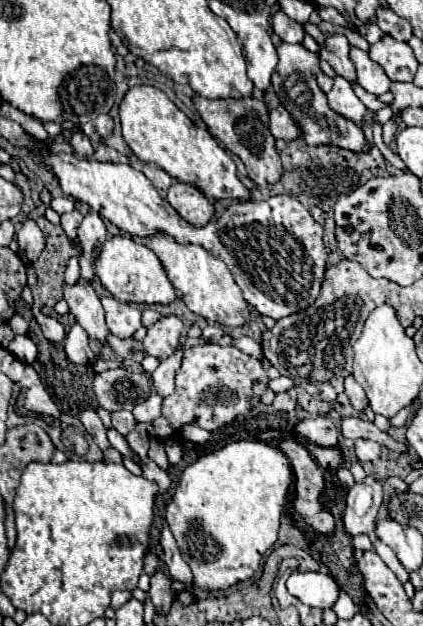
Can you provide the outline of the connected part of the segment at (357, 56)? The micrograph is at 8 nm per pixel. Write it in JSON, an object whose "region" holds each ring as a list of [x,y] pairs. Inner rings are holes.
{"region":[[[351,48],[351,60],[355,64],[357,70],[357,82],[371,94],[381,96],[389,90],[391,80],[387,78],[387,74],[381,70],[381,66],[377,66],[377,62],[373,62],[369,58],[367,52],[359,50],[359,48]]]}

